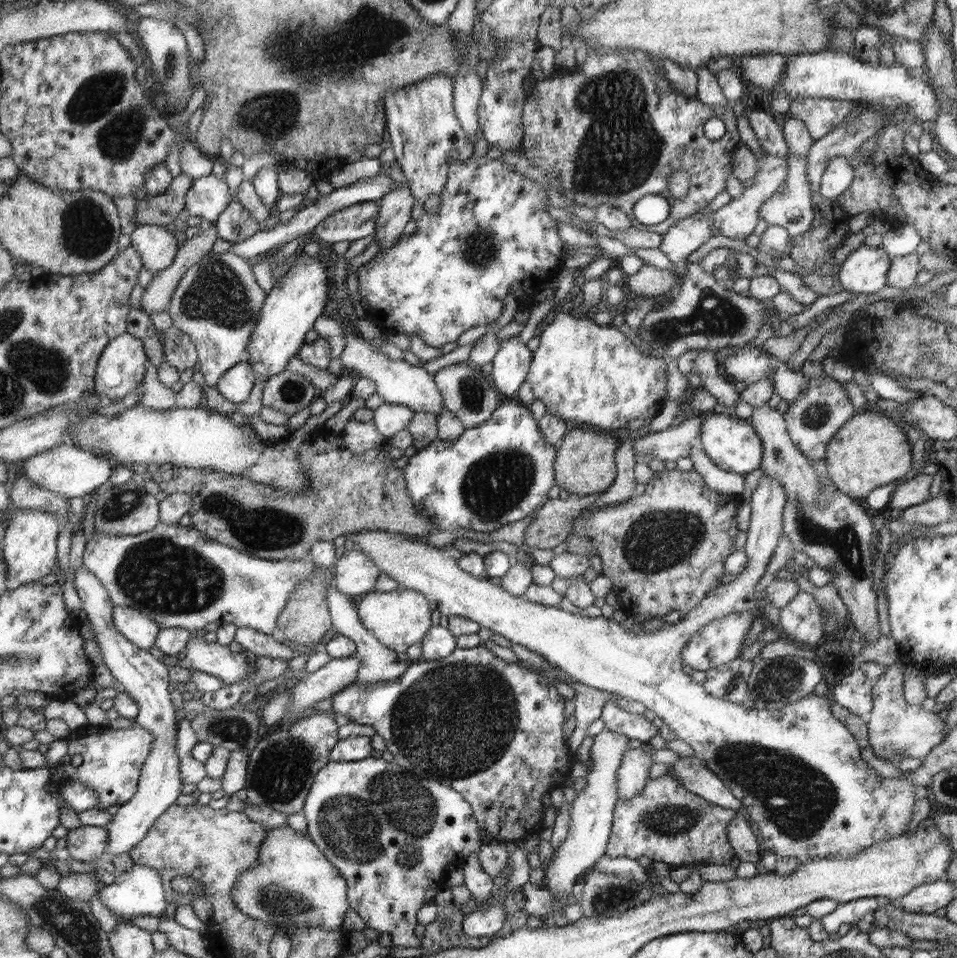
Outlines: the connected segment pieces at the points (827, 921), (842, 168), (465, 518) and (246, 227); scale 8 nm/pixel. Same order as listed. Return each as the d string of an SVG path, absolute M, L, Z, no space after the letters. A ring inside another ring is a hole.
M878 897L839 903L830 914L819 918L819 921L828 933L836 934L842 924L854 925L859 920L867 919L878 907Z
M835 156L830 159L821 179L820 194L824 200L837 200L854 181L854 168L850 166L851 158Z
M502 399L492 416L480 426L465 429L456 440L438 438L426 448L417 450L402 470L418 514L429 516L437 526L436 532L458 528L492 532L538 510L556 484L553 463L557 459L557 447L546 444L537 422L529 407L511 399Z
M238 200L231 201L221 219L214 223L218 229L218 237L229 243L238 244L248 240L261 229L260 222L250 217L250 211L246 211Z

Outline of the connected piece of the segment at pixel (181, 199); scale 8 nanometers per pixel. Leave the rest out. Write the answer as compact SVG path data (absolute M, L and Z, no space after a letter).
M180 174L173 178L173 184L166 194L137 200L136 223L171 227L186 208L186 194L192 188L192 182L188 175Z

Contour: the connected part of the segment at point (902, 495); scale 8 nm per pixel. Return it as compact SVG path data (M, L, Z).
M919 474L914 478L906 478L906 481L895 488L890 507L904 510L917 504L922 504L928 500L930 496L930 484L934 475Z

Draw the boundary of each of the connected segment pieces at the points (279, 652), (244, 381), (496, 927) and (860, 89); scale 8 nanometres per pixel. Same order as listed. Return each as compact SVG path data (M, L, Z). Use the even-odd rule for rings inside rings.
M238 627L234 640L238 645L241 645L244 650L253 652L257 656L282 658L282 660L288 662L297 654L280 641L276 641L276 634L266 634L252 630L251 628Z
M247 360L225 372L217 384L217 389L226 400L238 404L244 402L252 392L257 374Z
M494 898L484 903L482 909L464 915L461 926L462 932L470 937L482 938L493 936L503 928L506 912L503 904L499 904Z
M829 48L814 53L789 55L782 78L770 90L770 96L782 96L798 100L849 100L874 103L896 111L908 106L918 122L934 121L939 109L934 89L922 78L909 74L906 67L893 64L872 66L862 62L848 52L833 51Z

